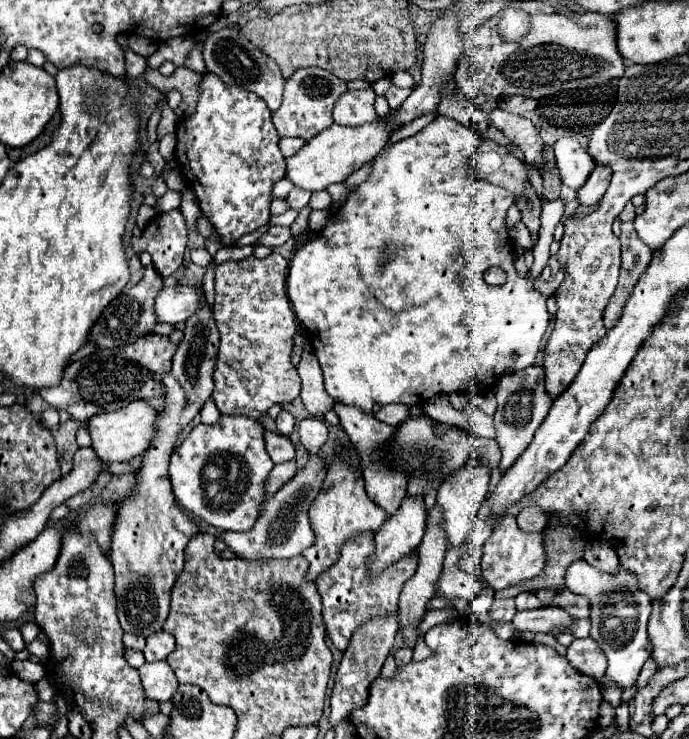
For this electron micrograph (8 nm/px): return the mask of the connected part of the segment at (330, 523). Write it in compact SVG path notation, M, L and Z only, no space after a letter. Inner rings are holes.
M340 455L330 465L324 485L322 485L316 501L312 503L310 519L312 519L312 527L316 533L316 541L308 549L304 549L302 555L310 563L308 579L314 581L322 571L326 571L330 565L336 563L344 541L348 541L350 537L354 537L356 533L362 533L362 531L378 531L380 525L386 521L386 513L382 507L378 507L368 497L368 493L364 489L364 479Z

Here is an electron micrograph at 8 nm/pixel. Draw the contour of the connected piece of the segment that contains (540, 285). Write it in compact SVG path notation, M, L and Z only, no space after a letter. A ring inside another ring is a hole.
M560 266L555 278L553 281L543 281L541 279L536 279L534 281L534 287L541 294L545 295L546 298L551 297L559 285L562 283L565 276L565 267Z

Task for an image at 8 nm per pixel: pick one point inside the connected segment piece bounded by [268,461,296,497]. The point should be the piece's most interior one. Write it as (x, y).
(280, 474)

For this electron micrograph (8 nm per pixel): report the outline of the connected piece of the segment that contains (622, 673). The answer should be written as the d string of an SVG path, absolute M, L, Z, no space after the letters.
M580 559L574 561L566 571L566 587L572 593L590 599L590 637L602 647L608 657L606 675L622 689L634 685L642 665L652 653L652 643L646 631L652 613L652 599L640 591L636 575L624 567L618 567L616 573L606 573Z

